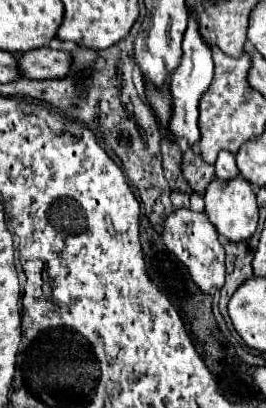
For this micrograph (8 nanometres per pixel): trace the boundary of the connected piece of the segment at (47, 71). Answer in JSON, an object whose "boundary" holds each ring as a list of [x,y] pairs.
{"boundary":[[[47,47],[33,49],[19,55],[21,75],[27,79],[61,79],[69,71],[69,53]]]}

